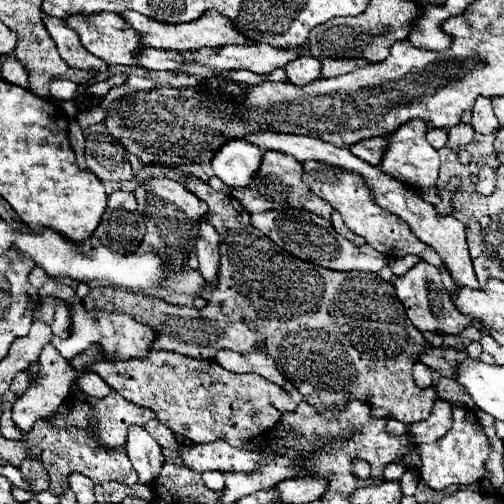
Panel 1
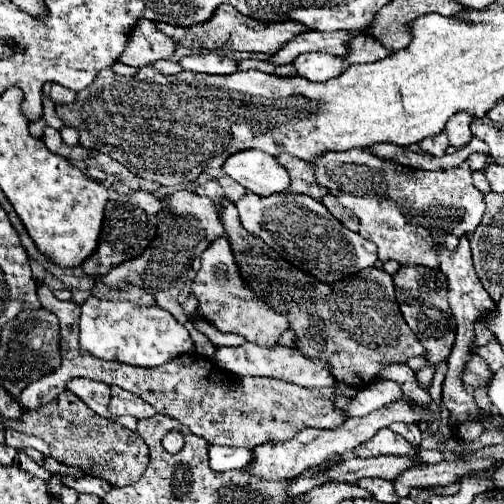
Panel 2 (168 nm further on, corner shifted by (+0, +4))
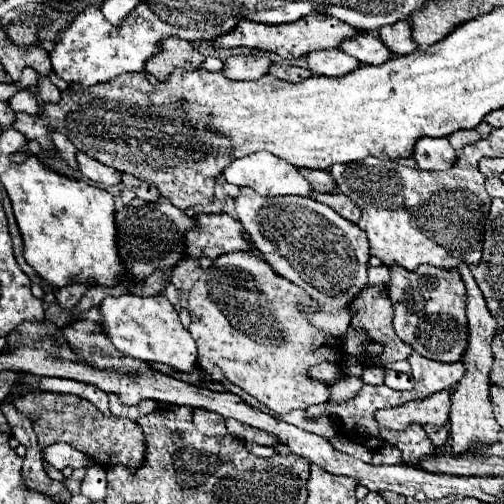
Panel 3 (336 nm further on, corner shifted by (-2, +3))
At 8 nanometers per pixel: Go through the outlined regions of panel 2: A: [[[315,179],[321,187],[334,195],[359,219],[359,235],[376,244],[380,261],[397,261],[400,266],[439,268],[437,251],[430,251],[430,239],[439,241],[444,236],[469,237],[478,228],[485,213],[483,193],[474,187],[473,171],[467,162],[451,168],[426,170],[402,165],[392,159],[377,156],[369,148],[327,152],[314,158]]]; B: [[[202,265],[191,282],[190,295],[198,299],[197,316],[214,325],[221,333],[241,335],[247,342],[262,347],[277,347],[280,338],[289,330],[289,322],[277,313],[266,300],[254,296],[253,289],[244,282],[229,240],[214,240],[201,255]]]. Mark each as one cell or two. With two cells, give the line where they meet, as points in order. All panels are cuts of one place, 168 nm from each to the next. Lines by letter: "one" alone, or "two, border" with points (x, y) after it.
A: one
B: one

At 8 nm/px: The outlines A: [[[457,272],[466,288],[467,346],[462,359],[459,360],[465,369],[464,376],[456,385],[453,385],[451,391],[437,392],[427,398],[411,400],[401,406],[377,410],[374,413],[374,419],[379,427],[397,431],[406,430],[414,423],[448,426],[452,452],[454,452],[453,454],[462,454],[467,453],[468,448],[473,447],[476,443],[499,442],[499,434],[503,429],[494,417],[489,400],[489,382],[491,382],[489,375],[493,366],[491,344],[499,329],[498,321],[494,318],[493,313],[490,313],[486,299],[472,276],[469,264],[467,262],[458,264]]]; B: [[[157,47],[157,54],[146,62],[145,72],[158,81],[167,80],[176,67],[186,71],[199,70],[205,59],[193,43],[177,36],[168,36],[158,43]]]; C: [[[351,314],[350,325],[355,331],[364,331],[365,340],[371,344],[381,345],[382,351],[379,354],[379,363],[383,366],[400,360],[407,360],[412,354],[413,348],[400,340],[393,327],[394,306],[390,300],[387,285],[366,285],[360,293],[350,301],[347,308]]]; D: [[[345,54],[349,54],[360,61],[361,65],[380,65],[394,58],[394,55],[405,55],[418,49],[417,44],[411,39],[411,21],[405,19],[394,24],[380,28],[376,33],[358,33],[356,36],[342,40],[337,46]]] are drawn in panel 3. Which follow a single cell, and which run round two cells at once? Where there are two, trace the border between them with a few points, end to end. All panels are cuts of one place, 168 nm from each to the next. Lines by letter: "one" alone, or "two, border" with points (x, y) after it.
A: two, border (451, 391), (449, 394), (448, 425)
B: one
C: one
D: two, border (376, 33), (376, 37), (383, 45), (391, 53), (395, 54)

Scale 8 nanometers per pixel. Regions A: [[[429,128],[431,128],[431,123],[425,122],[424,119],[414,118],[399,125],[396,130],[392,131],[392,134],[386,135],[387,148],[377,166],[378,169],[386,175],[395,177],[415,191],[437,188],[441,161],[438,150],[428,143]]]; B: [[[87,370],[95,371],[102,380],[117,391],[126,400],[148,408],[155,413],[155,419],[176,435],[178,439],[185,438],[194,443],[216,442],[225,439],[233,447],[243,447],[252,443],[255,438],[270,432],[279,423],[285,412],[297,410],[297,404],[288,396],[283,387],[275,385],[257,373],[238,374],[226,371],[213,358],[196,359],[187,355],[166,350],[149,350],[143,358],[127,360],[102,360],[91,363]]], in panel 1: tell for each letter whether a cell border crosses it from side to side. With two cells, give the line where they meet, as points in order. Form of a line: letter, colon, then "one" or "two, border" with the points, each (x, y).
A: one
B: one

